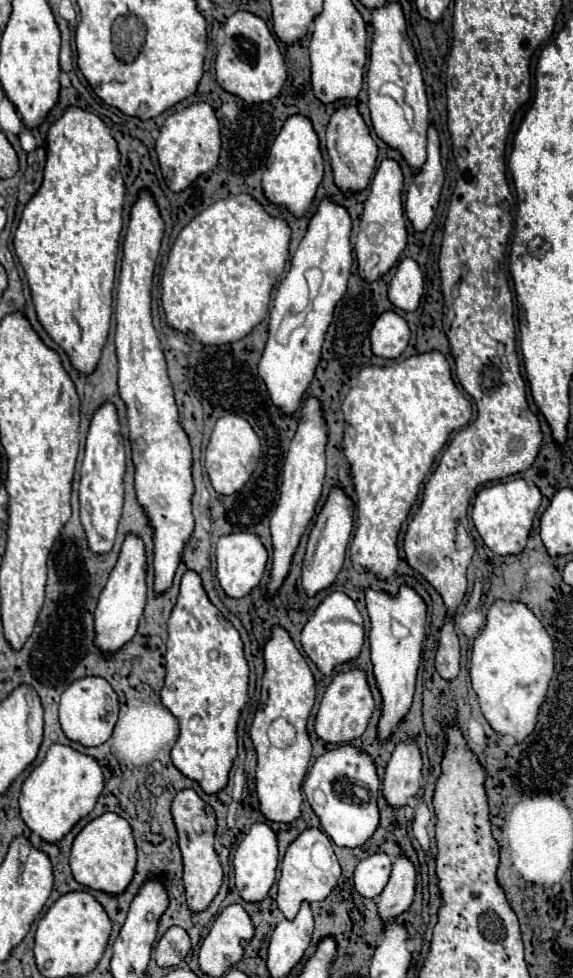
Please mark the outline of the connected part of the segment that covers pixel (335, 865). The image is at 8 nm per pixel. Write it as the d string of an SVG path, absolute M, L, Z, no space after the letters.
M314 827L304 829L286 849L284 861L282 861L282 875L278 881L278 907L280 911L288 917L294 919L294 915L298 913L298 907L302 903L302 899L314 903L314 901L324 901L330 891L336 887L340 877L340 863L332 851L332 843L330 837Z

